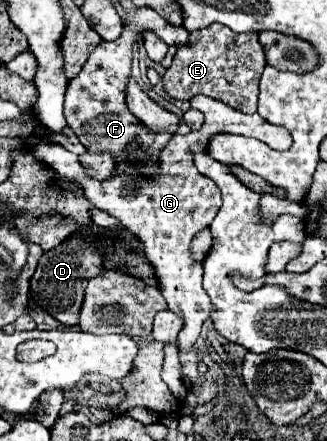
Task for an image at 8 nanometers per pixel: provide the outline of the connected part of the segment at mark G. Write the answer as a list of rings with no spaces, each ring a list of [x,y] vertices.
[[[202,94],[194,96],[190,100],[190,106],[203,112],[204,126],[198,132],[190,132],[186,136],[174,134],[168,146],[162,150],[160,174],[150,180],[138,180],[138,176],[134,178],[134,176],[122,176],[120,172],[114,172],[114,176],[106,180],[106,184],[98,184],[98,180],[90,180],[90,176],[86,176],[86,170],[80,166],[78,156],[68,152],[66,148],[40,140],[32,150],[32,154],[40,162],[54,168],[60,176],[78,180],[78,184],[82,184],[86,192],[86,198],[96,208],[118,218],[122,226],[130,230],[144,244],[146,250],[144,256],[156,270],[156,278],[160,282],[160,290],[168,302],[168,308],[184,320],[182,330],[178,334],[180,352],[190,352],[194,348],[204,320],[214,311],[210,298],[202,288],[202,264],[194,264],[194,260],[190,260],[190,242],[198,230],[210,226],[210,222],[214,220],[214,216],[222,206],[220,188],[212,180],[196,172],[194,154],[206,152],[210,138],[220,132],[258,138],[276,150],[288,150],[292,144],[292,136],[286,128],[266,124],[266,120],[262,120],[258,114],[242,114]]]

